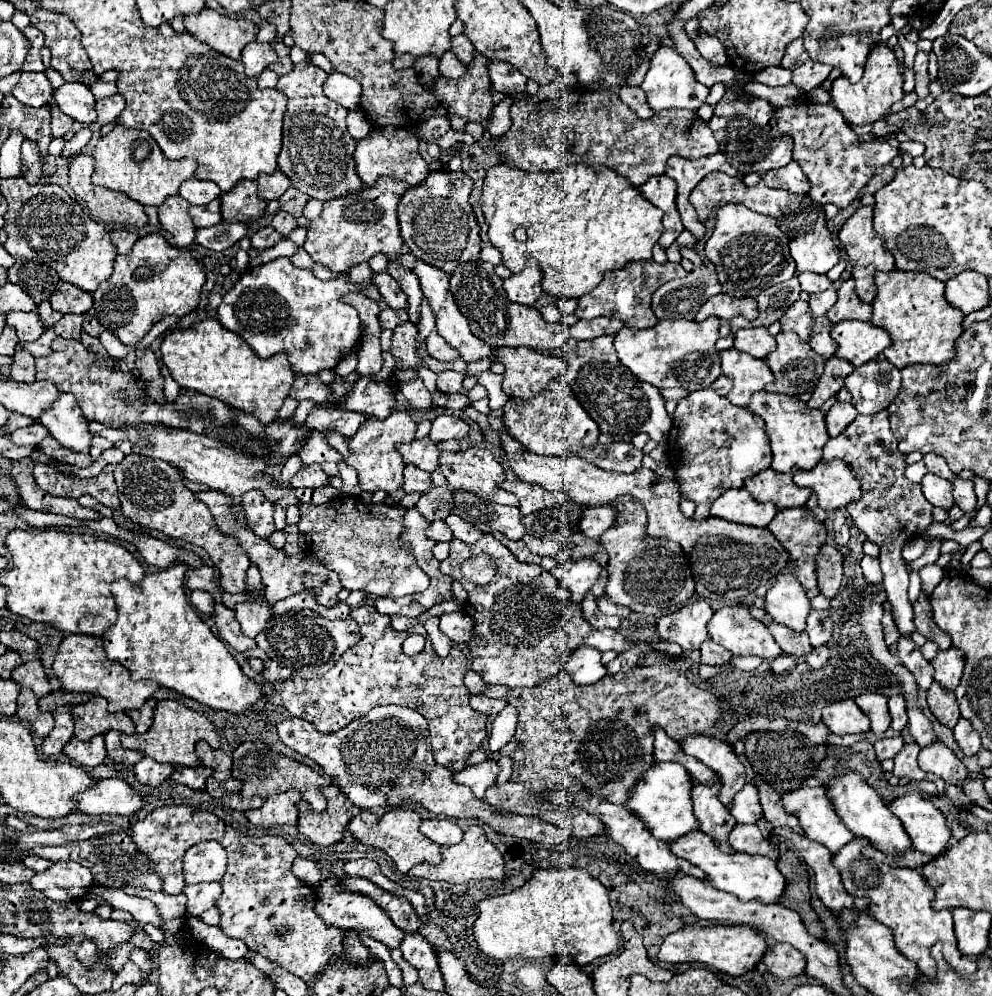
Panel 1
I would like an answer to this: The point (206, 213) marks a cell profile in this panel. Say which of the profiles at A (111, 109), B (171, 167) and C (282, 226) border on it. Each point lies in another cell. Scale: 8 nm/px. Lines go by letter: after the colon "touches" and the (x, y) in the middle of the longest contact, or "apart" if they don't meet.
A: apart
B: apart
C: apart

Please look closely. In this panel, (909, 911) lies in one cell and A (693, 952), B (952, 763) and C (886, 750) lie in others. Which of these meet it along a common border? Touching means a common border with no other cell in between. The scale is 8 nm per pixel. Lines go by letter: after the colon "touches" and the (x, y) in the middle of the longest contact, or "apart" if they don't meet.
A: apart
B: apart
C: apart

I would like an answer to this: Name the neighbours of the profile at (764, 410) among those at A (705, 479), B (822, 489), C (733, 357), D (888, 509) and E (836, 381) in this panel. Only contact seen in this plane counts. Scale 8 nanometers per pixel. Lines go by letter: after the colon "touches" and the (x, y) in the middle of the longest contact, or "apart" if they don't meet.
A: touches (765, 432)
B: touches (808, 469)
C: touches (753, 395)
D: touches (822, 448)
E: touches (811, 407)

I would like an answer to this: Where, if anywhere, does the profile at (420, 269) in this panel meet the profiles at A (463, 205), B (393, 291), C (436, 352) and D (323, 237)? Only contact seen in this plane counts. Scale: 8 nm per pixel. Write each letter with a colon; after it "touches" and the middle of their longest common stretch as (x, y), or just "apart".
A: touches (434, 265)
B: apart
C: touches (448, 344)
D: touches (418, 281)

